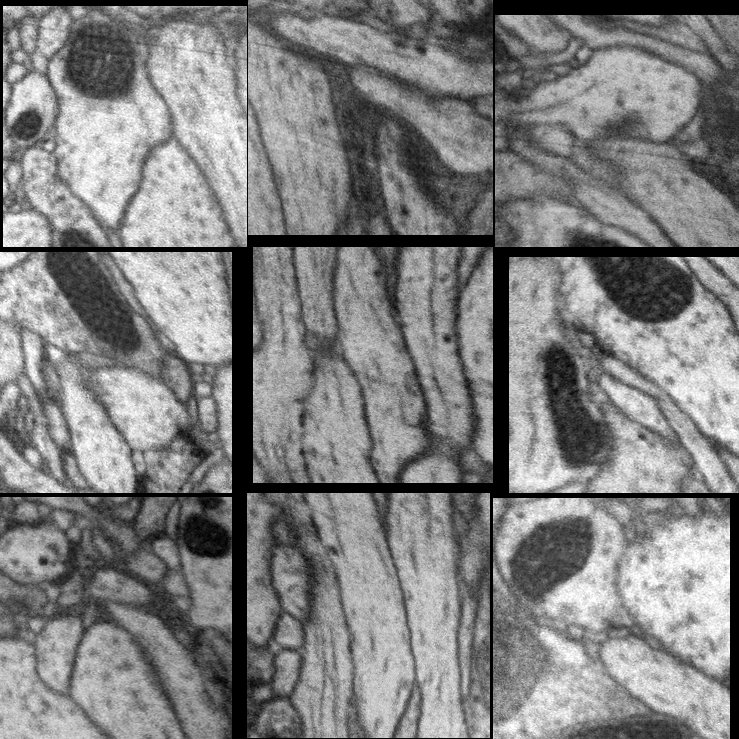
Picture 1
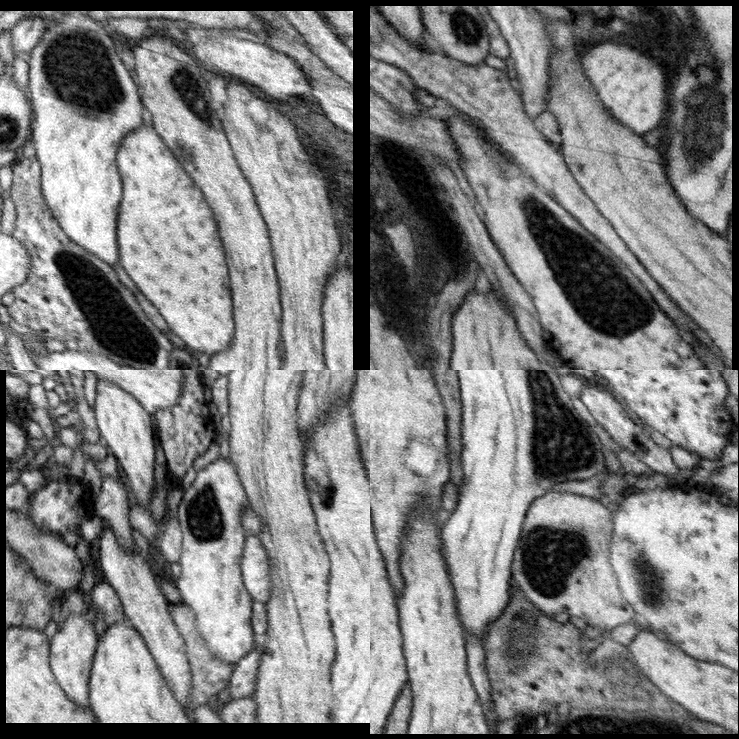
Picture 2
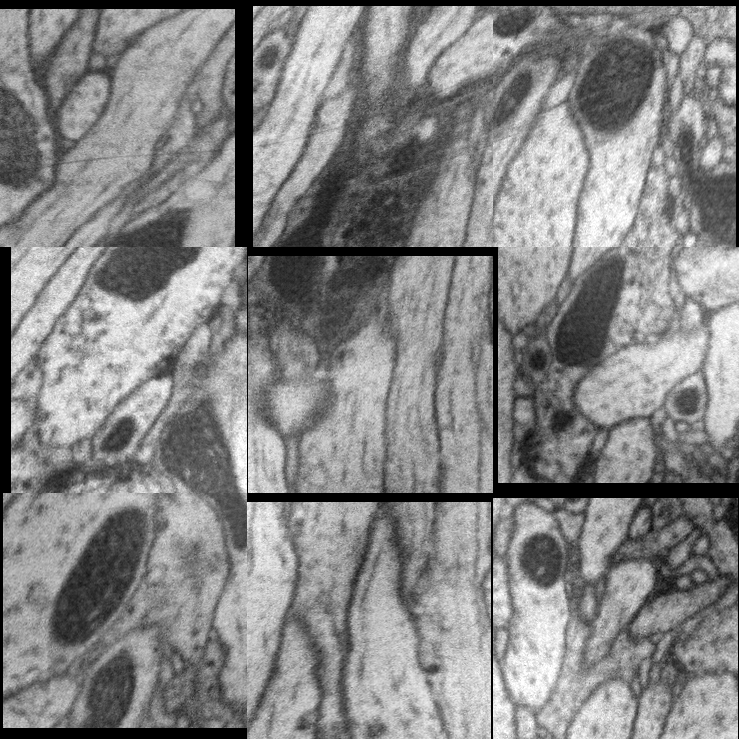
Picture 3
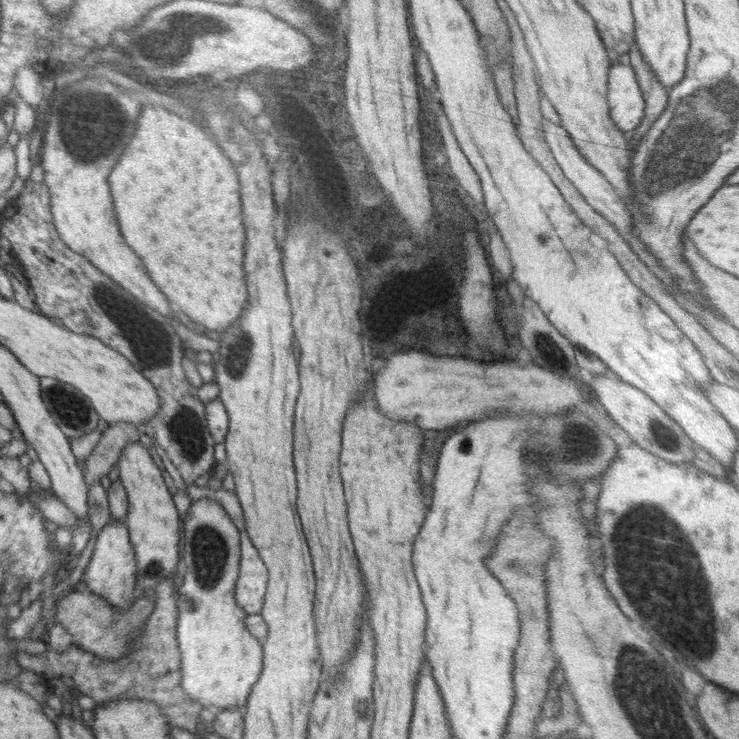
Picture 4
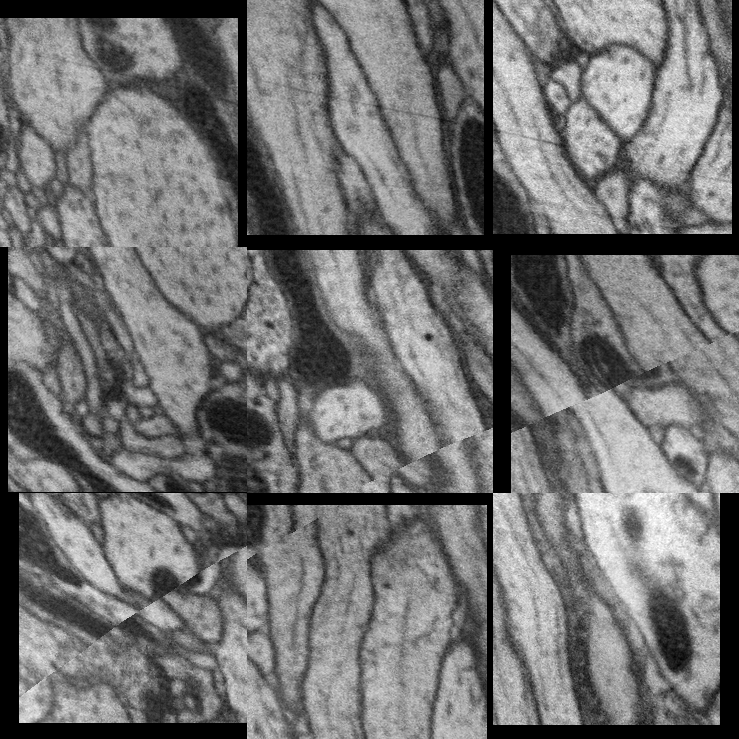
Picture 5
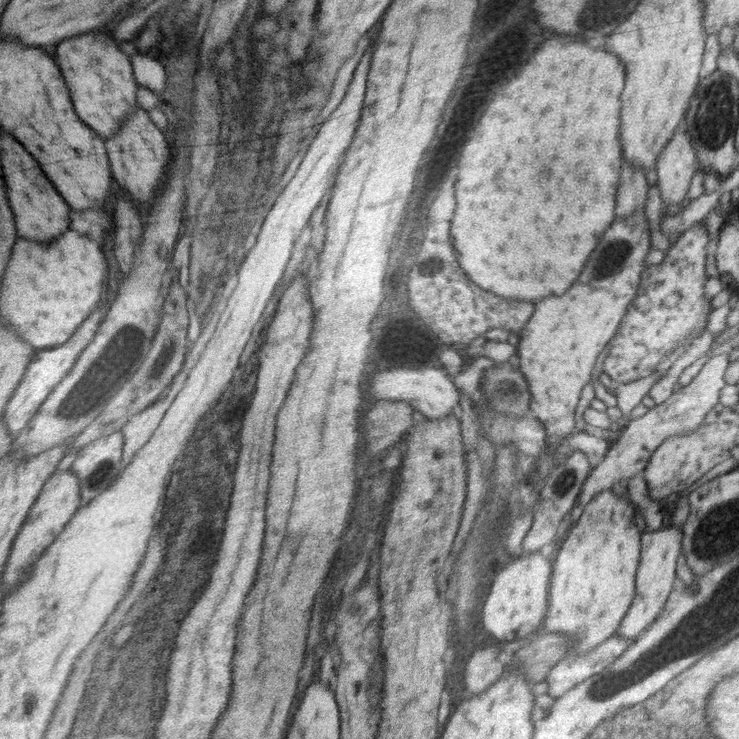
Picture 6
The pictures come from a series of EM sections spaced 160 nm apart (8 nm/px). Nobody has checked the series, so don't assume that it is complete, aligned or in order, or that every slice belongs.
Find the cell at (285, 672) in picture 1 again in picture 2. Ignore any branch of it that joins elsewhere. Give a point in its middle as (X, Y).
(243, 680)

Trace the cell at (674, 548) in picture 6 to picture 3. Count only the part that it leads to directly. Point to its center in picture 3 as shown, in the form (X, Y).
(725, 375)

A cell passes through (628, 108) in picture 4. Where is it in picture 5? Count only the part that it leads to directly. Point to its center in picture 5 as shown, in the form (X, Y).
(591, 145)

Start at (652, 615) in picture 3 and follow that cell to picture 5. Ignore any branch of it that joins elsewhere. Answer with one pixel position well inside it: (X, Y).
(204, 616)

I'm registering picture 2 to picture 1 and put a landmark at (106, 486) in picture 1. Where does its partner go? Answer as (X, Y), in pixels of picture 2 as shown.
(126, 442)

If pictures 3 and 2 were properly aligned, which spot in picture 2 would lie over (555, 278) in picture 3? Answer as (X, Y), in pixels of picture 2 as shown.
(151, 290)

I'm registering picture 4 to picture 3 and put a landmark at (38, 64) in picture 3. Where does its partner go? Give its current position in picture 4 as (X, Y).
(671, 58)

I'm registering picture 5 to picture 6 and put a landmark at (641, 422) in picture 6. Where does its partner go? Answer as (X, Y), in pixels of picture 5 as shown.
(77, 429)

